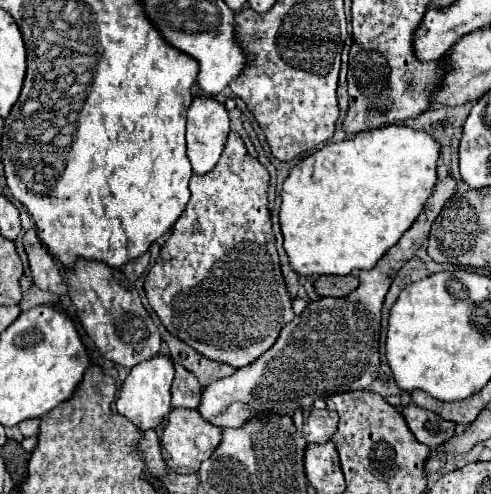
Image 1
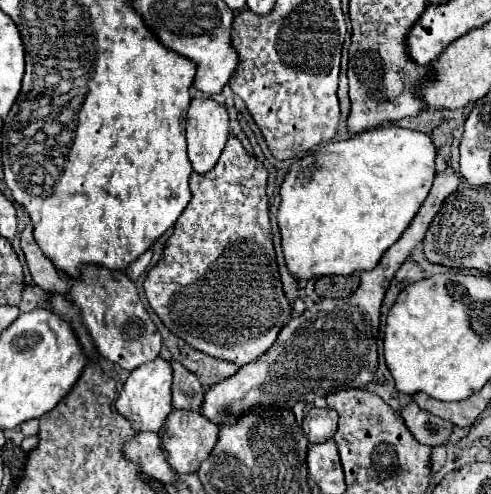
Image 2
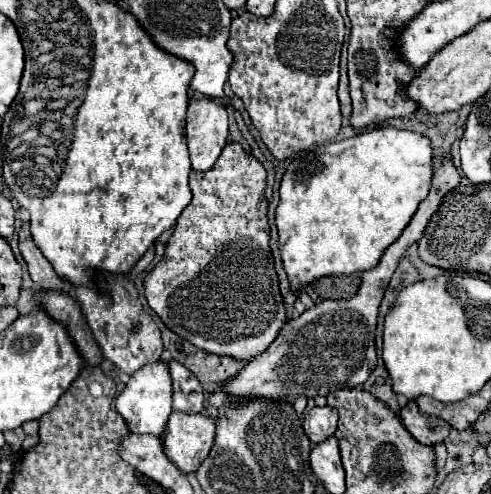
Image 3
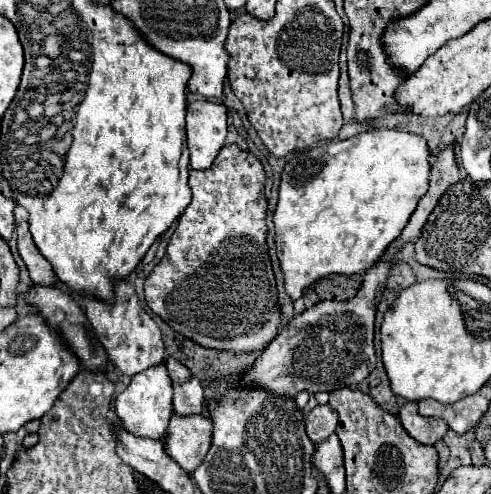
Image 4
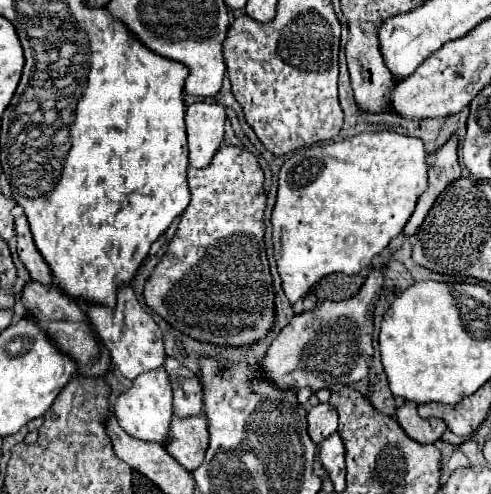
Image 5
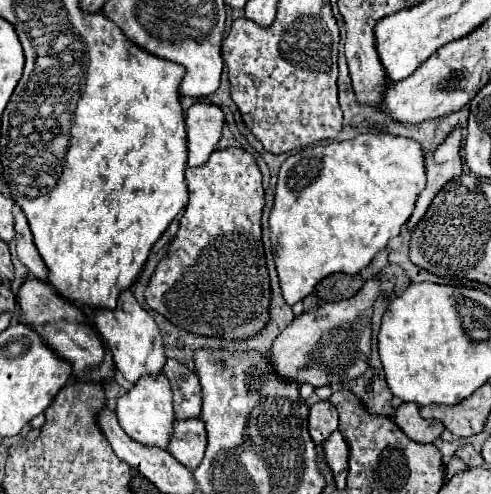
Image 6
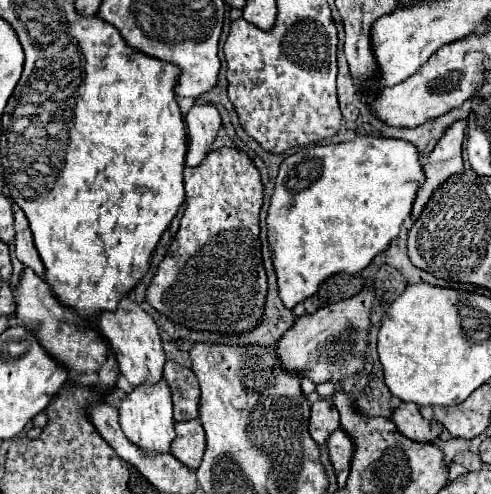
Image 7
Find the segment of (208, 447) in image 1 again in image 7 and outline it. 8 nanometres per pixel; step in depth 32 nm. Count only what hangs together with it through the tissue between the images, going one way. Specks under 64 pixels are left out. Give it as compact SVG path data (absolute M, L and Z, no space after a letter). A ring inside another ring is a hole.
M194 418L188 422L176 422L176 438L170 446L170 454L190 470L196 470L200 466L204 450L206 450L206 436L200 420Z

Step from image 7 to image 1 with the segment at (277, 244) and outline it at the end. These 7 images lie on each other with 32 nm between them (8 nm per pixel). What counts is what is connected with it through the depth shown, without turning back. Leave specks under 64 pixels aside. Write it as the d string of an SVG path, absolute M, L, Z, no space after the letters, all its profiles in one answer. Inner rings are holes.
M384 126L384 128L374 128L360 132L352 138L346 138L342 142L326 144L322 150L316 150L308 156L304 156L290 172L290 176L284 180L282 186L282 208L280 208L280 228L284 236L284 250L290 258L292 268L302 274L302 276L316 276L316 274L350 274L352 270L370 270L376 266L376 262L402 238L402 234L416 222L420 212L424 210L424 204L432 196L434 184L438 180L436 176L436 164L440 158L440 142L432 138L424 130L414 130L408 126Z

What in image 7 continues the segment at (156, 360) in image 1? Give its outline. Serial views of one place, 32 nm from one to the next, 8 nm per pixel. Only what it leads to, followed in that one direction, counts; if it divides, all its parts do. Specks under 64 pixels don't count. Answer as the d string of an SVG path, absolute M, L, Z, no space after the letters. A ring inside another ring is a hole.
M164 378L156 384L148 382L148 384L136 386L130 394L126 394L120 400L118 414L120 414L120 426L124 434L136 446L148 452L168 452L170 450L170 442L174 440L174 416L172 416L172 392Z

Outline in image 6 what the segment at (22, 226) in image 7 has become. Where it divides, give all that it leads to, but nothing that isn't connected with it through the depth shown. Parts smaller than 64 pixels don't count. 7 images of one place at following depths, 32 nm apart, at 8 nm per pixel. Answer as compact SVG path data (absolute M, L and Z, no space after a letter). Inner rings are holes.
M24 212L16 214L16 256L18 260L30 270L30 274L34 278L38 278L40 282L48 282L48 268L40 256L40 252L34 246L32 240L32 232L28 228L28 220L24 216Z

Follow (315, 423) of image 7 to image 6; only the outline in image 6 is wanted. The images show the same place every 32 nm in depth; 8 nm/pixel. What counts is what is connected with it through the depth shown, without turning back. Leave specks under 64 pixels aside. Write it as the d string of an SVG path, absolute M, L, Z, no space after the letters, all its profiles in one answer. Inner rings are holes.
M318 402L310 408L308 430L316 444L322 444L338 428L338 412L330 402Z

